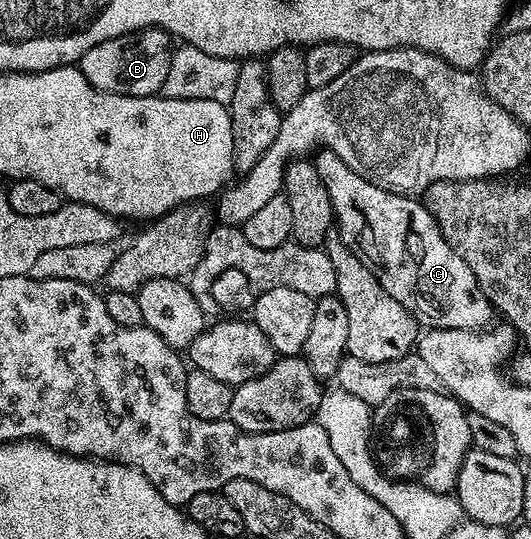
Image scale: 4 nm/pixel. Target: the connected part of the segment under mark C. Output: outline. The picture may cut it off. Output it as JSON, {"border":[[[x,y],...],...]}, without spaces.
{"border":[[[319,148],[312,160],[324,187],[328,187],[328,199],[332,199],[337,236],[362,258],[362,262],[376,275],[380,287],[384,287],[384,291],[388,291],[396,303],[404,306],[419,326],[426,329],[482,331],[495,320],[496,310],[479,289],[472,267],[468,267],[468,263],[464,263],[464,259],[460,259],[460,255],[448,247],[436,219],[432,219],[421,200],[405,193],[384,191],[384,187],[368,183],[368,179],[356,175],[356,171],[352,171],[352,167],[348,167],[348,163],[344,163],[344,159],[330,149]]]}

